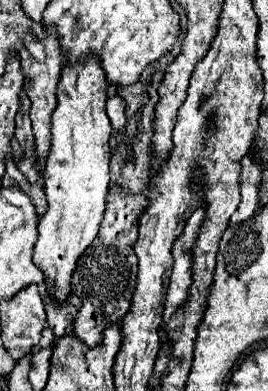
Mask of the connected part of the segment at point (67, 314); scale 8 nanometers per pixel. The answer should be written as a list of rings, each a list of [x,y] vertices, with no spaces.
[[[45,302],[45,310],[47,310],[47,324],[53,330],[55,338],[73,334],[73,318],[77,314],[77,308],[73,304],[69,304],[67,308],[55,308],[55,304]]]

